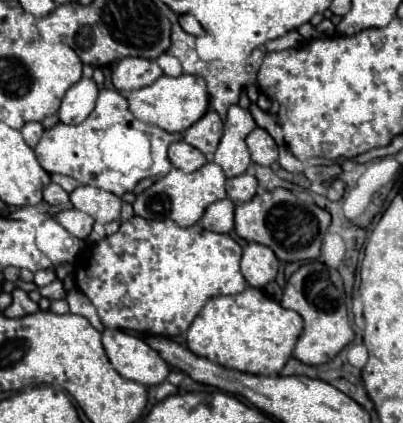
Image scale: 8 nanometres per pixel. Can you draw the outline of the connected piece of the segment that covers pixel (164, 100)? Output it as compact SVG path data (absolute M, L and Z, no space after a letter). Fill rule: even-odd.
M162 75L156 83L130 91L126 95L130 103L130 111L136 115L136 119L144 123L158 125L164 131L186 131L196 123L196 119L204 117L204 111L208 111L208 91L204 91L204 79L198 75L180 75L180 77L168 77Z

